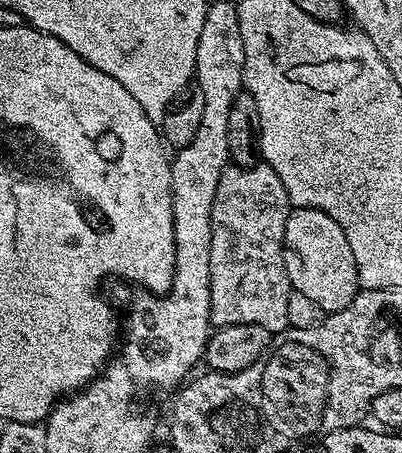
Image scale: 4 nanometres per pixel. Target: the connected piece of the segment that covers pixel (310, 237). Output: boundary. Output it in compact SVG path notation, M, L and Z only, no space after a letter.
M316 208L291 209L284 232L284 268L288 272L290 289L295 294L309 296L327 312L342 310L358 295L356 256L344 236L344 228Z

